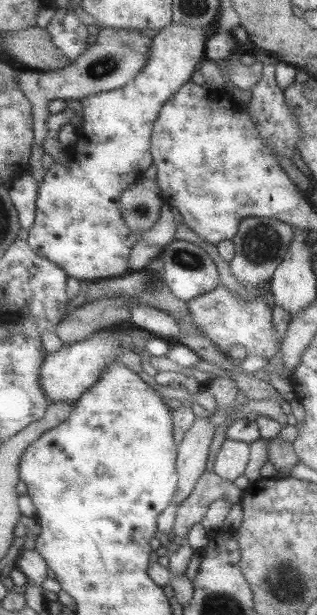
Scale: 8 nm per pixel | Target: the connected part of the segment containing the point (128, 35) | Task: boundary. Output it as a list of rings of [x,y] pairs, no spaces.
[[[103,28],[99,29],[96,42],[88,46],[86,50],[69,65],[49,71],[26,70],[16,71],[16,83],[18,90],[31,103],[31,116],[33,118],[33,143],[42,146],[44,138],[55,138],[54,132],[46,127],[48,103],[52,100],[76,100],[113,90],[126,85],[139,73],[149,57],[151,38],[132,31],[132,29]]]

